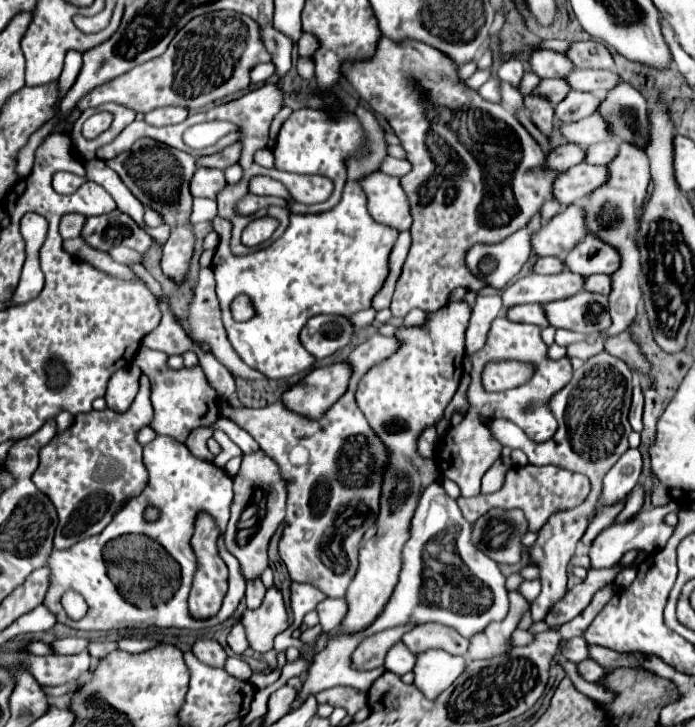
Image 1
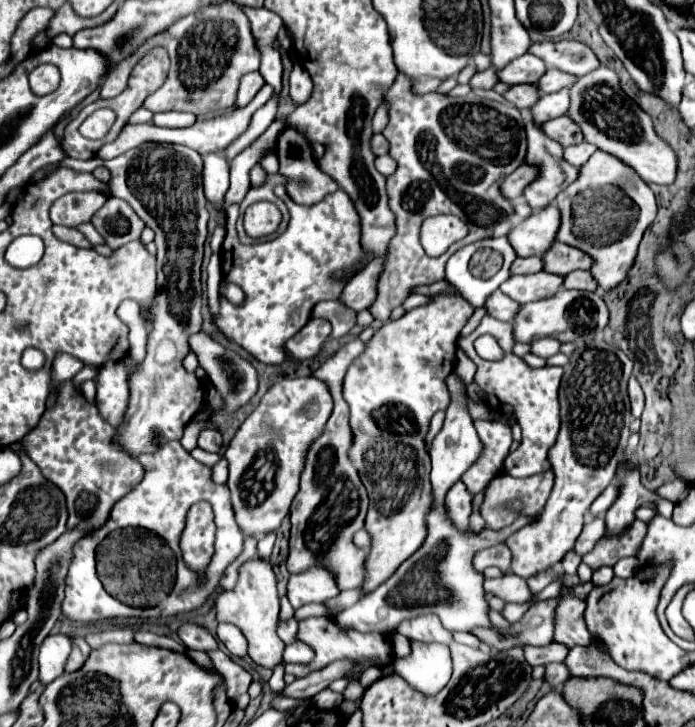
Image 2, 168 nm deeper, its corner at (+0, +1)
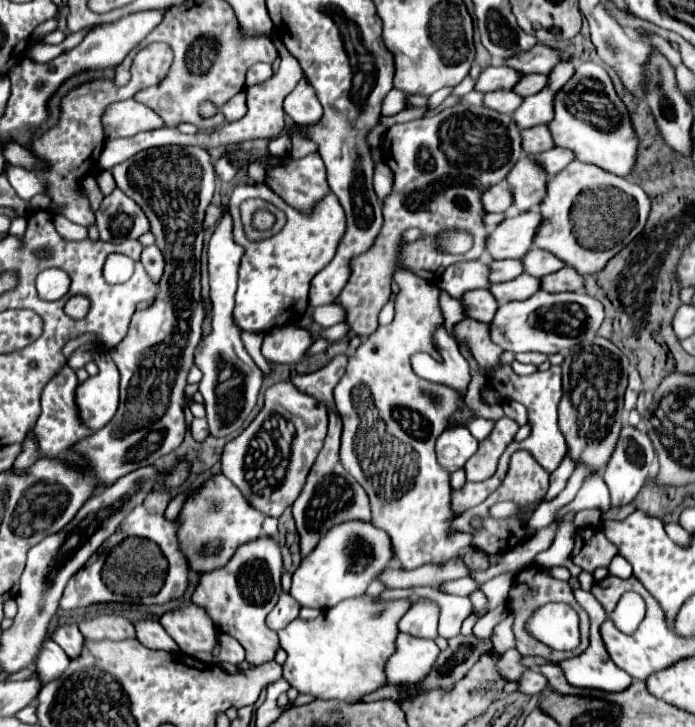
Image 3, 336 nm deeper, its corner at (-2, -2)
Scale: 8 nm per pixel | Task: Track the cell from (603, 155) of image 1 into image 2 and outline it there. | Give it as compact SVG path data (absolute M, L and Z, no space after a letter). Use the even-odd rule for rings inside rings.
M580 142L580 144L574 144L574 146L568 146L564 148L564 160L572 166L580 166L584 164L584 160L588 160L588 156L592 156L592 152L596 152L596 146L594 144L588 144L588 142Z

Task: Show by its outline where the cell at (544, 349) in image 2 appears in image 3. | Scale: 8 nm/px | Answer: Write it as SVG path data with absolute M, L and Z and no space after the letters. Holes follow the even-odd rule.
M530 351L530 353L518 353L518 355L516 355L516 361L520 361L520 363L532 363L532 365L540 365L540 363L548 361L548 357L542 355L542 353Z

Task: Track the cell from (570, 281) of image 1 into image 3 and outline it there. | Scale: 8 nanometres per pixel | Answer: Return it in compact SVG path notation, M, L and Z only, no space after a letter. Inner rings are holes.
M524 273L514 281L506 281L506 283L498 283L494 287L490 287L490 293L498 299L498 303L508 303L508 301L528 299L538 289L542 289L540 279L534 279L532 275Z

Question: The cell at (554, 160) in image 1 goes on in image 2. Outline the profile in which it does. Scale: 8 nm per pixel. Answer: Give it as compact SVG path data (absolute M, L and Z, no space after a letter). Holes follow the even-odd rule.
M522 164L520 168L516 168L516 172L508 174L502 184L500 184L500 192L504 198L508 200L514 200L522 194L522 190L536 178L536 168L528 168L526 164Z

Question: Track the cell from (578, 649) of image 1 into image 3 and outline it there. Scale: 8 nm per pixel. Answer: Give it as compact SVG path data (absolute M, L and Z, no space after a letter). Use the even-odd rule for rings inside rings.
M514 647L514 649L508 649L500 661L498 661L498 669L502 673L502 677L506 677L508 681L516 681L518 677L522 677L524 671L528 671L528 667L522 667L522 653Z

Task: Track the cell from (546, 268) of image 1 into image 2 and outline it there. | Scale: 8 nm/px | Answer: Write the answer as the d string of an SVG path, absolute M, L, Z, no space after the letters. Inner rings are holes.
M538 256L532 258L516 258L512 262L512 274L534 274L542 270L542 260Z

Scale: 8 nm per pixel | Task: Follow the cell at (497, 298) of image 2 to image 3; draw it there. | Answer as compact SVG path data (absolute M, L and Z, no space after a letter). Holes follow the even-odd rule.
M486 289L468 291L462 303L468 317L474 317L476 321L484 321L484 323L490 323L490 319L494 319L494 311L498 309L494 295L490 295L490 291Z

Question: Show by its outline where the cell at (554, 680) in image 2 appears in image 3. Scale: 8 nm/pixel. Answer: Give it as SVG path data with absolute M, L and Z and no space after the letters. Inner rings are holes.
M528 669L522 677L520 677L520 691L528 693L528 695L540 695L546 689L546 677L534 669Z

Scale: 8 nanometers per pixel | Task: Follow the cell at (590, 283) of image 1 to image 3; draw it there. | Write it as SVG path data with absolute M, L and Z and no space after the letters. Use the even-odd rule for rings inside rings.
M564 267L552 275L542 277L542 289L550 293L558 291L580 291L584 289L584 277L574 271L574 267Z

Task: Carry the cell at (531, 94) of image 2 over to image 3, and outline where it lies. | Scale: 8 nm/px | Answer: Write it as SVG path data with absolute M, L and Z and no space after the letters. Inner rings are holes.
M494 91L494 93L484 95L484 105L500 113L512 113L514 109L522 105L522 99L524 97L520 97L514 91Z

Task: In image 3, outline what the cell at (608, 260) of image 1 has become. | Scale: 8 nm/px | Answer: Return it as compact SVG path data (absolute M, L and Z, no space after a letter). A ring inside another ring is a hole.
M532 247L532 253L528 251L522 263L524 263L524 273L534 277L552 275L554 271L560 271L562 267L566 267L562 261L556 259L556 255L552 255L550 251L542 251L540 247Z

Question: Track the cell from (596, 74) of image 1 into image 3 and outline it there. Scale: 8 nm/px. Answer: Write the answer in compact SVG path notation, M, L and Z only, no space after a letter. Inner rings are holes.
M524 75L514 87L514 91L522 97L530 97L542 91L542 87L546 87L546 75Z

